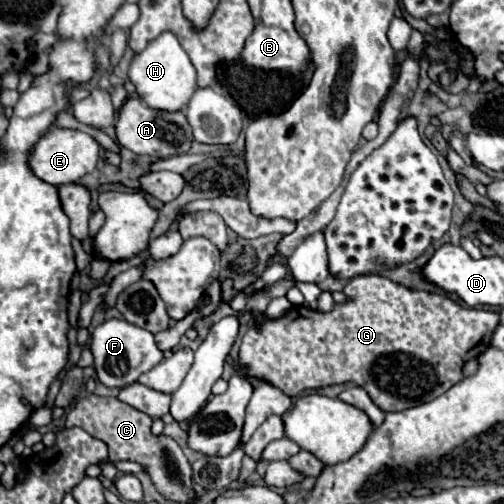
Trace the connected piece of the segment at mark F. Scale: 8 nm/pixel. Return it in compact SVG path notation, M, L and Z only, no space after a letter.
M110 318L102 322L100 326L96 326L92 340L90 340L90 350L94 354L94 368L96 368L100 382L104 386L116 386L116 388L134 384L140 374L148 372L150 368L160 364L160 360L164 358L162 350L154 342L152 332L140 326L128 324L126 320L118 320L118 318Z

